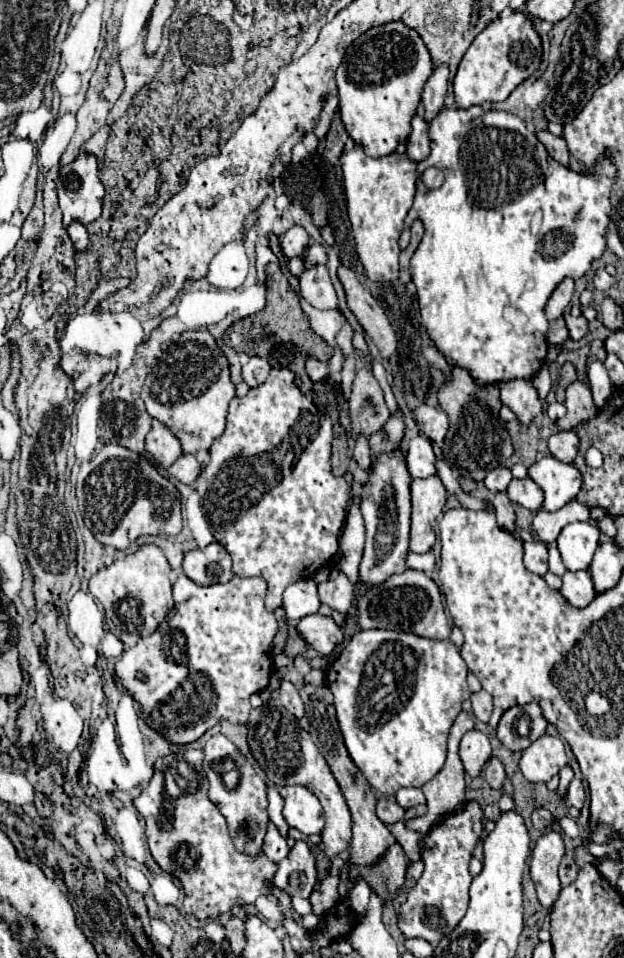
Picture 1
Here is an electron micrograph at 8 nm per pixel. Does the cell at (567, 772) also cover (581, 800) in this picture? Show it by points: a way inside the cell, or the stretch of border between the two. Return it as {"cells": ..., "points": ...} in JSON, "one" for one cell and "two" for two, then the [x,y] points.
{"cells":"two","points":[[564,801],[568,793],[569,784],[571,783],[571,780],[573,780],[574,778]]}

